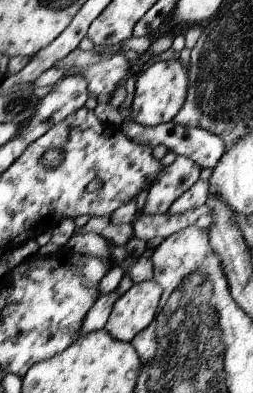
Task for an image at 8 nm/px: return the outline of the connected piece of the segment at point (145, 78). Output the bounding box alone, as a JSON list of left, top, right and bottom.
[129,59,189,127]

